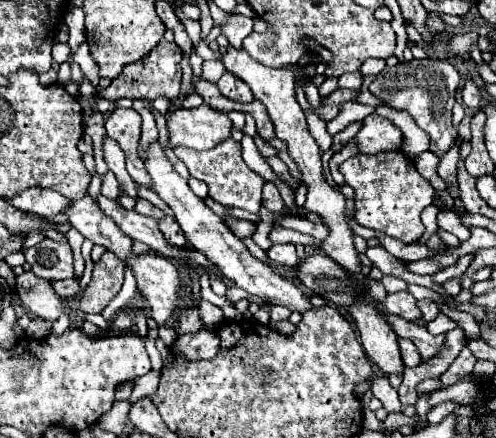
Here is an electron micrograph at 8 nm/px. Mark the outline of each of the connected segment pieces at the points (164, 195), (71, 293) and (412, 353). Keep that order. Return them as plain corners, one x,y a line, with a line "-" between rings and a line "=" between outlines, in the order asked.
159,141
149,143
149,147
145,149
147,159
145,159
145,169
151,177
151,189
173,209
177,223
181,225
187,241
201,253
205,253
211,261
215,261
215,265
219,267
219,271
223,275
227,275
229,279
233,279
237,283
237,287
245,289
247,293
269,301
269,303
277,303
283,307
289,307
291,311
299,311
305,313
305,309
311,309
309,299
303,295
301,289
297,289
291,281
283,279
281,275
277,275
269,265
261,263
259,259
255,259
249,249
243,245
243,241
239,237
233,235
233,231
225,225
225,221
221,217
217,217
205,203
201,197
197,197
189,185
187,179
183,179
179,173
173,171
169,159
165,157
=
65,279
65,281
55,281
55,291
59,295
65,295
65,297
81,297
83,291
81,291
81,285
77,279
=
399,339
399,347
401,347
401,357
405,361
405,367
415,367
421,361
421,355
417,353
417,347
413,341

